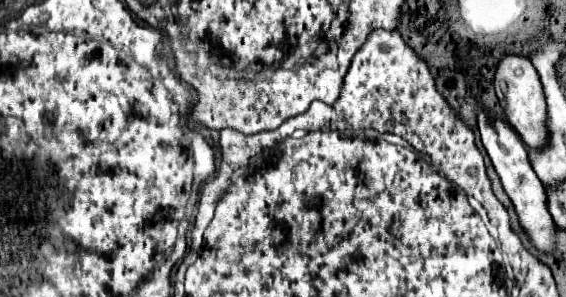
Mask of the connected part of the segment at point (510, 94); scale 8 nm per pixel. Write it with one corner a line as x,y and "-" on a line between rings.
506,56
500,60
496,78
494,78
496,96
500,100
500,106
504,108
506,120
512,124
512,128
520,134
526,146
544,146
544,138
548,138
548,132
544,130
544,90
540,86
540,76
536,74
536,68
528,58
522,56

